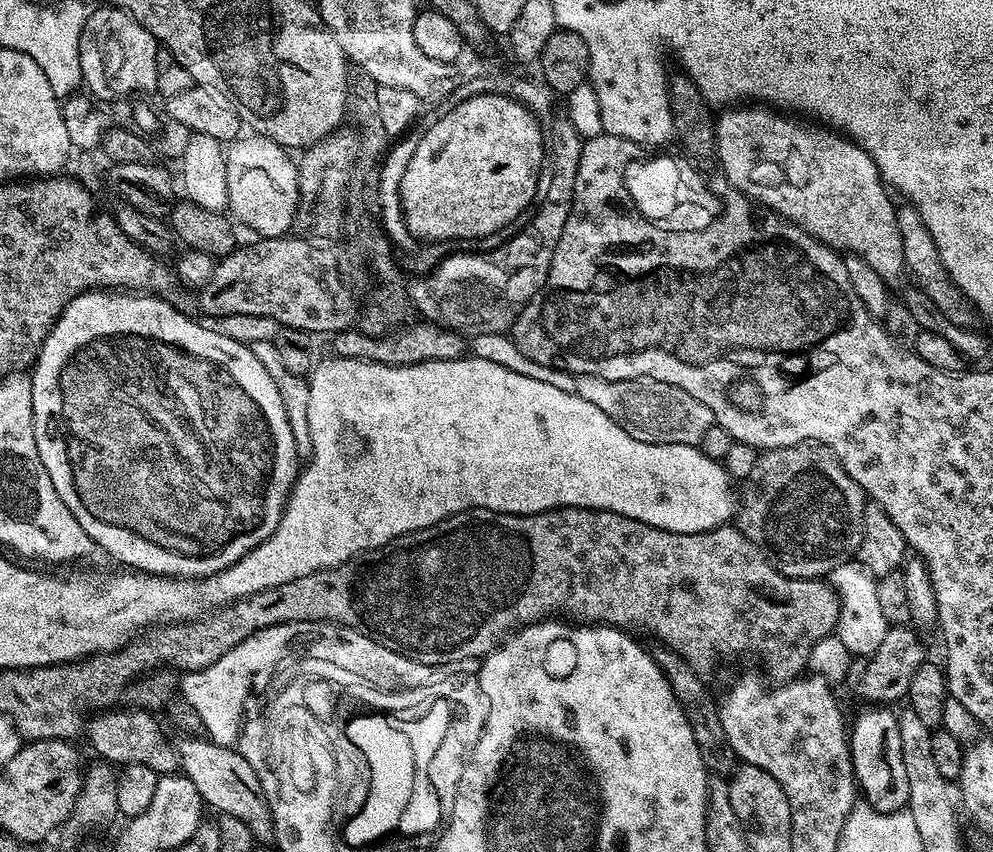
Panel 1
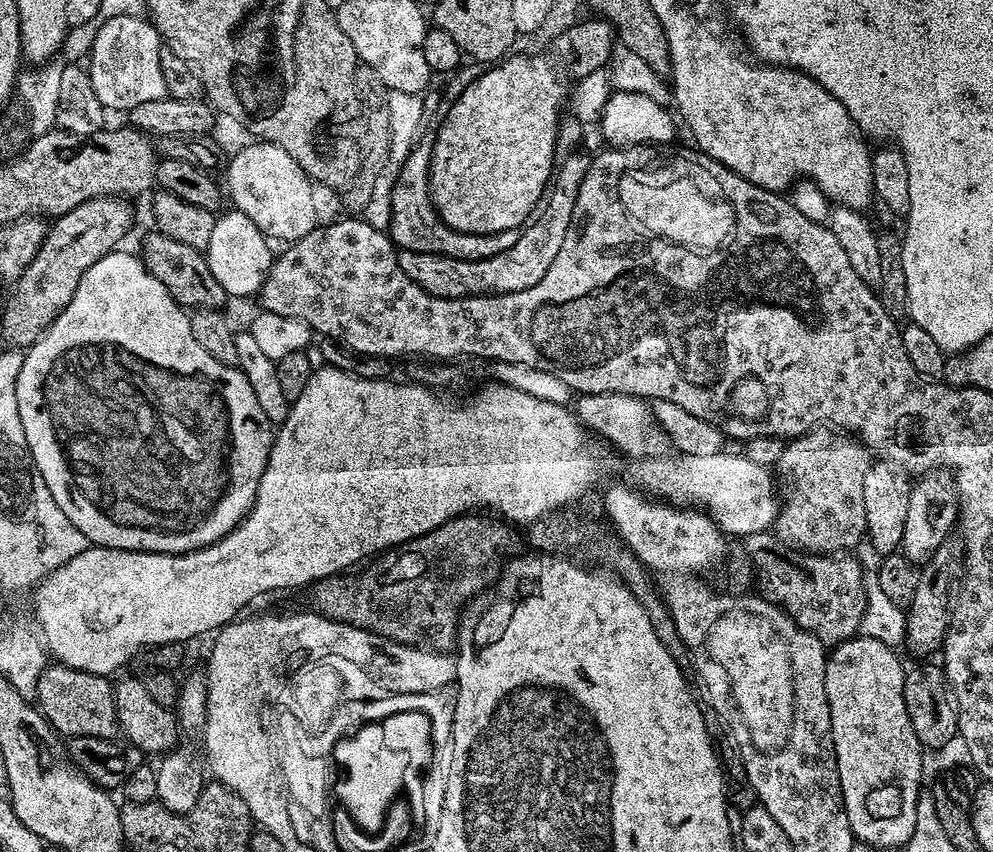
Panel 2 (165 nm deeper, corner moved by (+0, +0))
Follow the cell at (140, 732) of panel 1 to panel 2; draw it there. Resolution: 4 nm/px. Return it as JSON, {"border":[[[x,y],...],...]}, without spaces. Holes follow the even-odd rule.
{"border":[[[56,662],[41,674],[35,699],[44,719],[61,737],[89,736],[110,740],[120,732],[120,724],[116,721],[114,684],[109,677],[67,668]]]}

